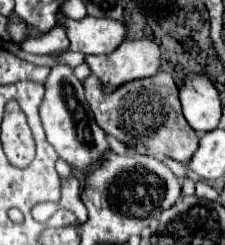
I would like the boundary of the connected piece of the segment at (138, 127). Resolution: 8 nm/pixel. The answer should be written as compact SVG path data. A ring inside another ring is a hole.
M159 72L149 78L131 80L127 84L121 84L115 88L115 92L105 92L103 82L97 76L87 76L82 82L87 94L87 102L93 110L93 116L97 124L105 130L107 136L117 138L127 148L135 148L139 144L145 144L147 150L165 152L165 156L187 164L191 156L197 150L199 138L195 132L191 132L179 104L179 88L171 74ZM177 130L185 130L183 134L177 134Z

